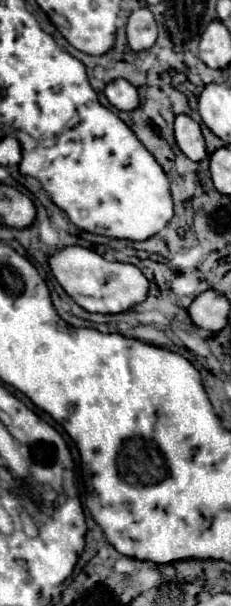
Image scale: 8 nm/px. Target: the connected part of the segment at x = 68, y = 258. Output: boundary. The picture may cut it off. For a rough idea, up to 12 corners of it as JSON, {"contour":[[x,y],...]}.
{"contour":[[84,247],[48,257],[62,289],[92,313],[142,303],[148,281],[130,263]]}

